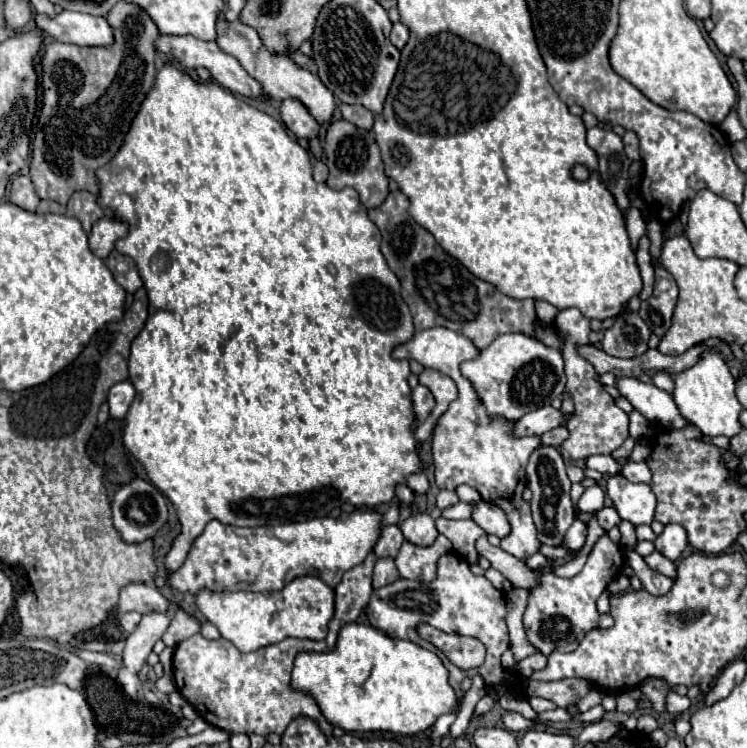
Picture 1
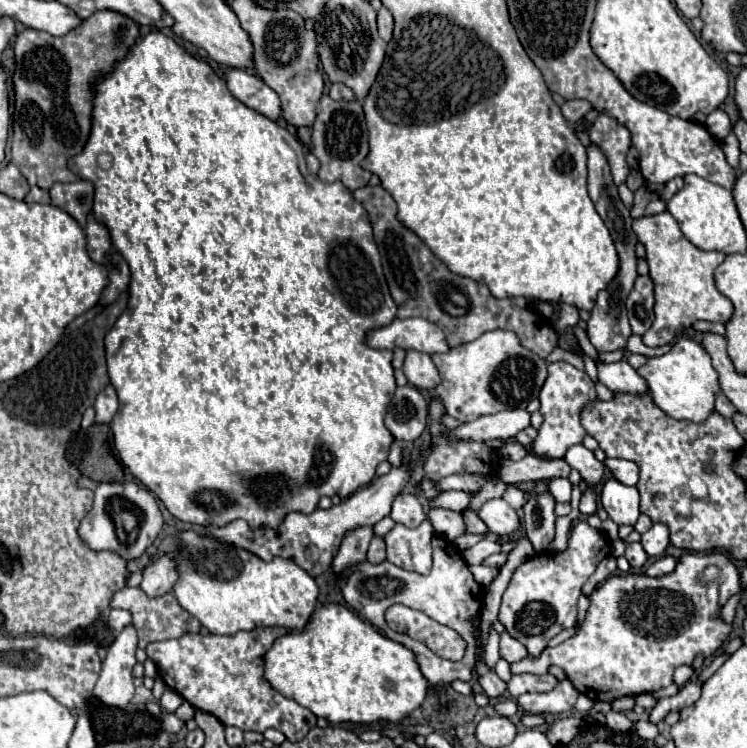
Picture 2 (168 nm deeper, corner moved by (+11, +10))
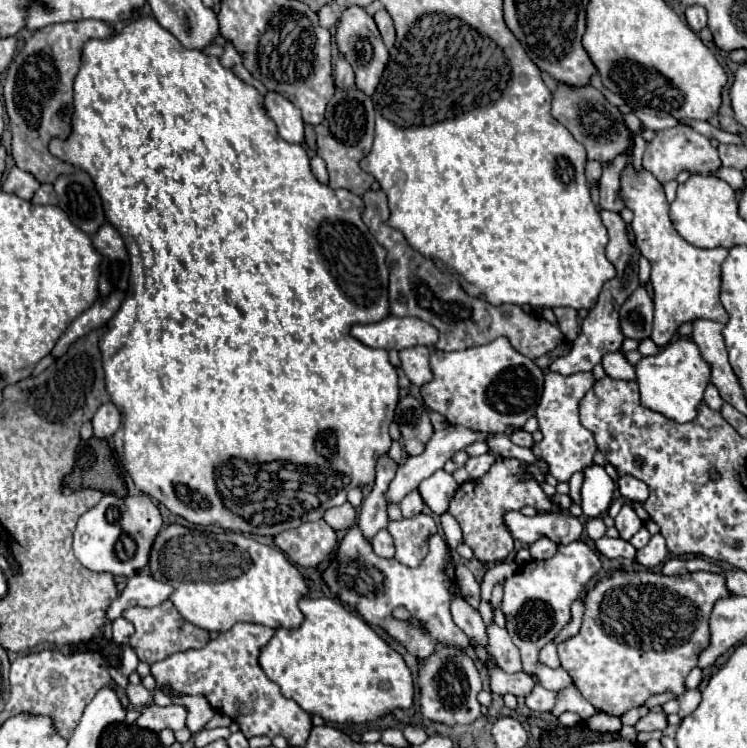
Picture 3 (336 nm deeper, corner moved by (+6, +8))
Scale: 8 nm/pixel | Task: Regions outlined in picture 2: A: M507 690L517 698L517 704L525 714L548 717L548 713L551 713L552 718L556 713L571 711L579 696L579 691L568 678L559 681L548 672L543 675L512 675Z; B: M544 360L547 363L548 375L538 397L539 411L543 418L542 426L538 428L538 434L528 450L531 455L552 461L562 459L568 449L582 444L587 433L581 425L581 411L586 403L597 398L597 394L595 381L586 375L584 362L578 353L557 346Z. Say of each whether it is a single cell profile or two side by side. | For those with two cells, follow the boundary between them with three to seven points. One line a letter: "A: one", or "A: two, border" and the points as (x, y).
A: two, border (559, 681), (550, 690), (545, 692), (524, 692), (516, 697)
B: two, border (547, 365), (554, 361), (563, 360), (584, 370)

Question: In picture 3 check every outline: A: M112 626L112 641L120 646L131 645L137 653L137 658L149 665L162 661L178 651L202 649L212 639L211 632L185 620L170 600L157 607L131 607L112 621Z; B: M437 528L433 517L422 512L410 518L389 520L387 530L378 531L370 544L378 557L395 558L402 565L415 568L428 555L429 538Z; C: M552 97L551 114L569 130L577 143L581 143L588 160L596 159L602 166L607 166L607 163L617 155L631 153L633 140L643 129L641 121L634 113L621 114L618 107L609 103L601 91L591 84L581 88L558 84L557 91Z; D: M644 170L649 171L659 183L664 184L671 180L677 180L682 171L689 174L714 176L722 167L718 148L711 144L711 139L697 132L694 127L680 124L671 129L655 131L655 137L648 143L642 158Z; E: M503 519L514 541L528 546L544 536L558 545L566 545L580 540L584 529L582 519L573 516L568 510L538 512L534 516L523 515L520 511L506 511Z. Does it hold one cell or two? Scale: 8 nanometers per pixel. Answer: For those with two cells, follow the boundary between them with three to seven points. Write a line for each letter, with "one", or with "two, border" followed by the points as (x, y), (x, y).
A: two, border (122, 617), (126, 618), (134, 627), (128, 644)
B: two, border (385, 530), (393, 541), (394, 557)
C: two, border (624, 115), (623, 124), (627, 128), (629, 137), (632, 140)
D: one
E: one

